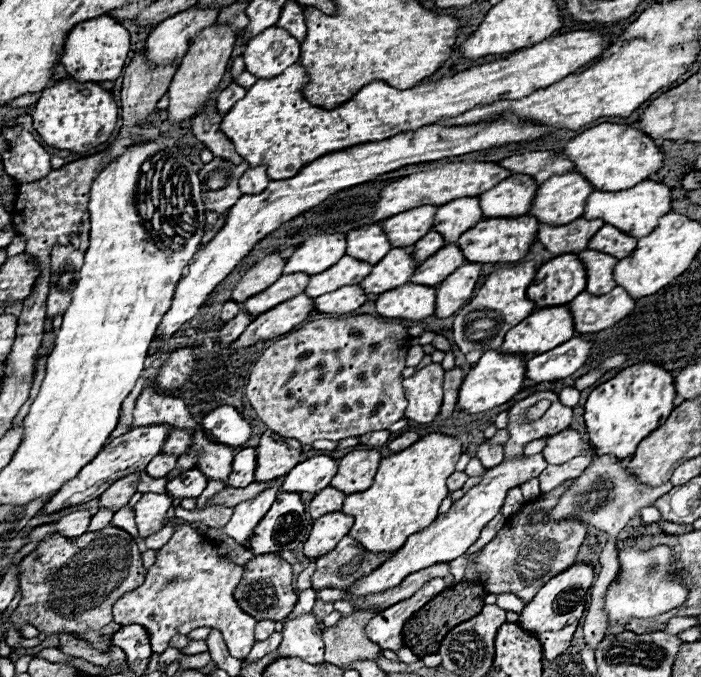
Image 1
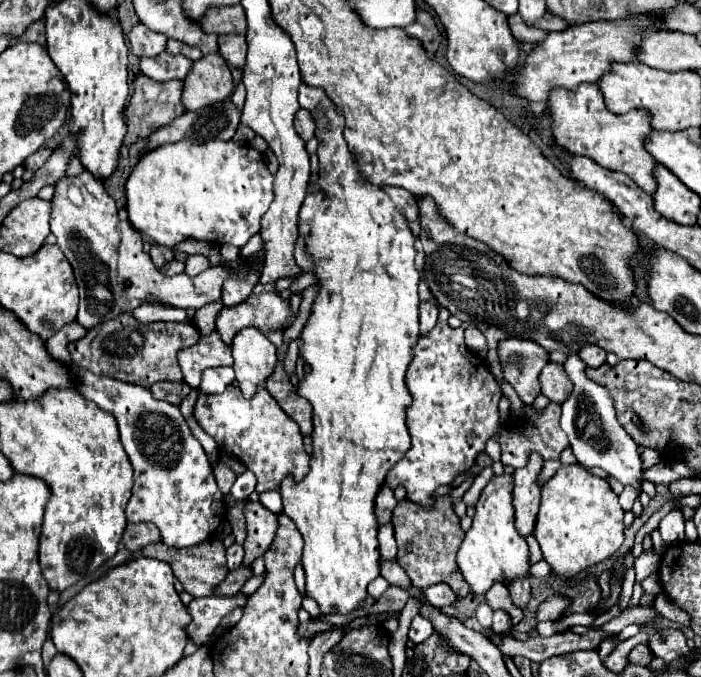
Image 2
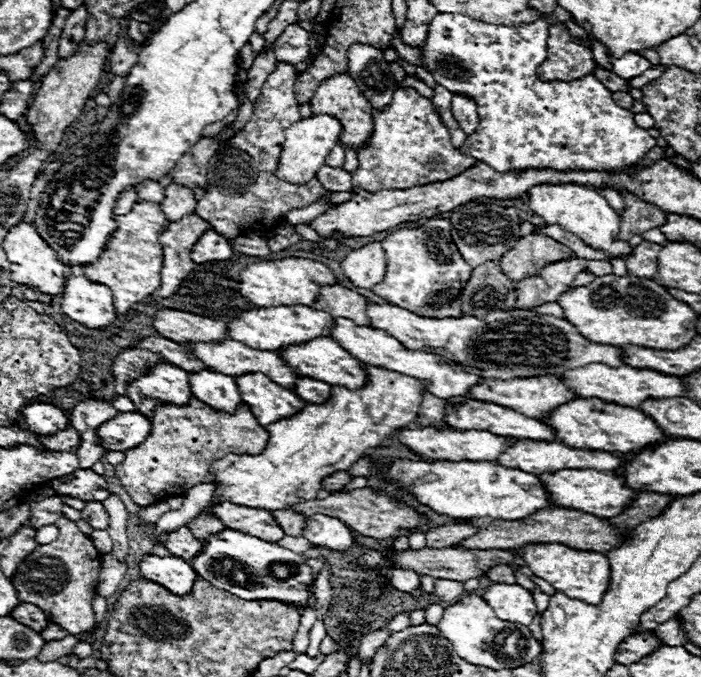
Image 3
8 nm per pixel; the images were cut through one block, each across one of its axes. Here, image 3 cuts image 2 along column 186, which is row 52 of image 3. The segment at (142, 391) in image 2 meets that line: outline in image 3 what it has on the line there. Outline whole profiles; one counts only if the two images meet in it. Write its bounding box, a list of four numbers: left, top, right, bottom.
[424,12,656,172]

